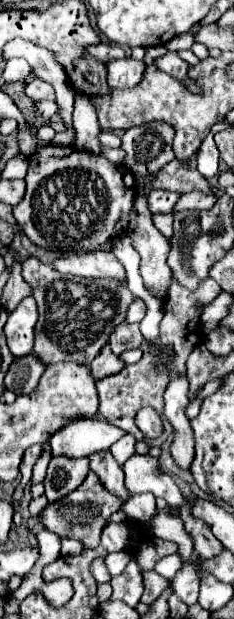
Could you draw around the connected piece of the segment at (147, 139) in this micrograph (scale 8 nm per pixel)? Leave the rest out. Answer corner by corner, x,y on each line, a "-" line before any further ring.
148,122
142,126
134,126
122,136
122,150
126,152
126,168
136,176
140,190
148,196
148,182
152,174
156,174
162,164
174,160
172,152
174,128
166,122

